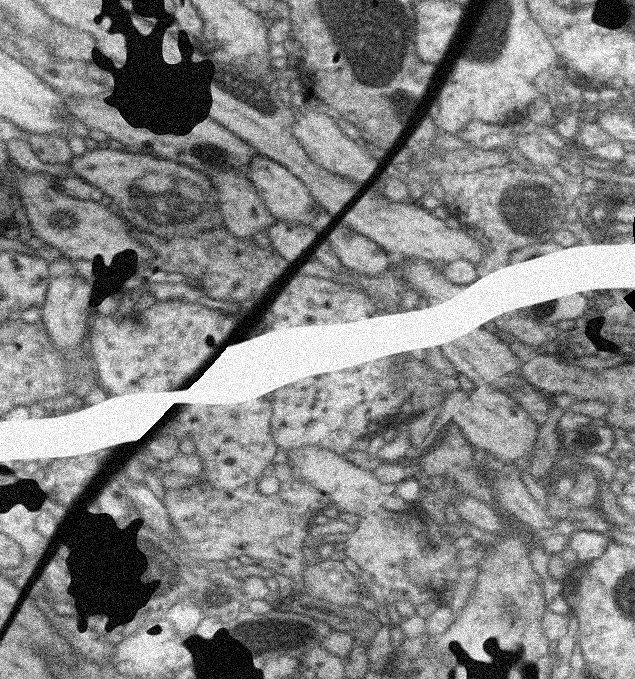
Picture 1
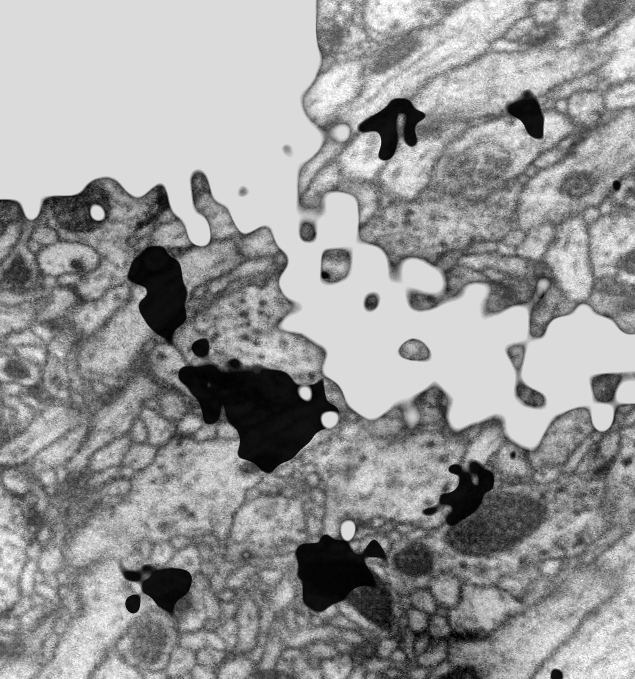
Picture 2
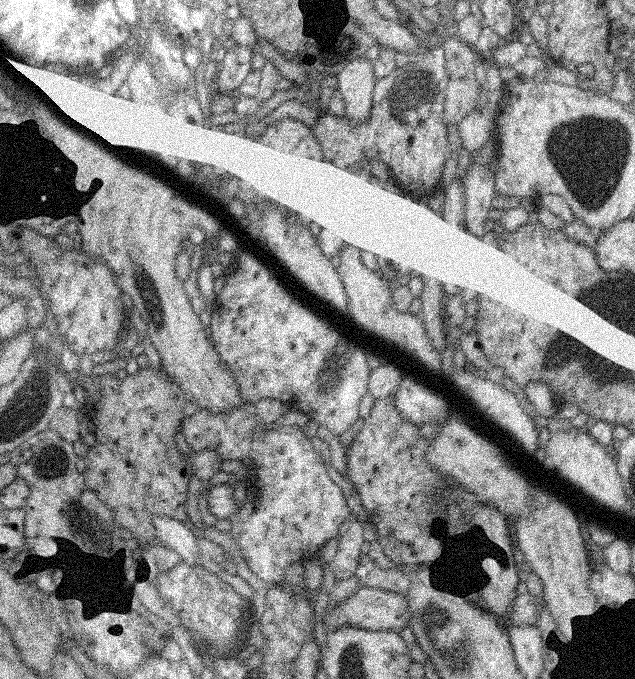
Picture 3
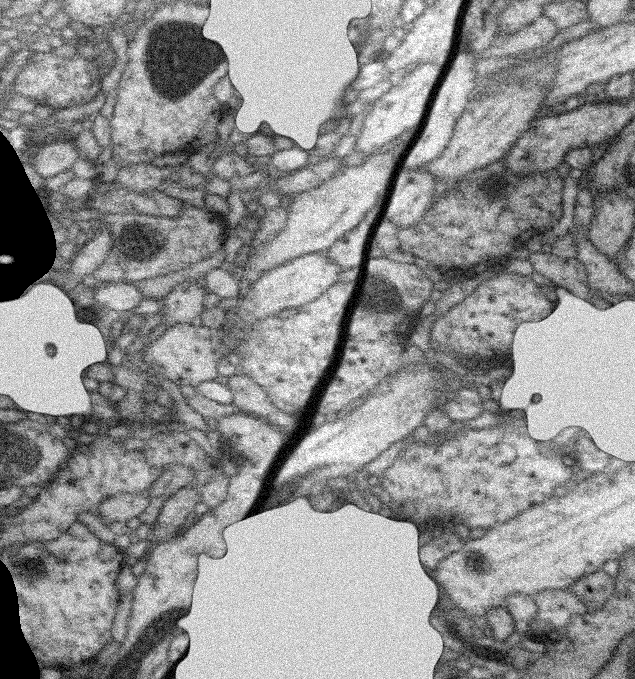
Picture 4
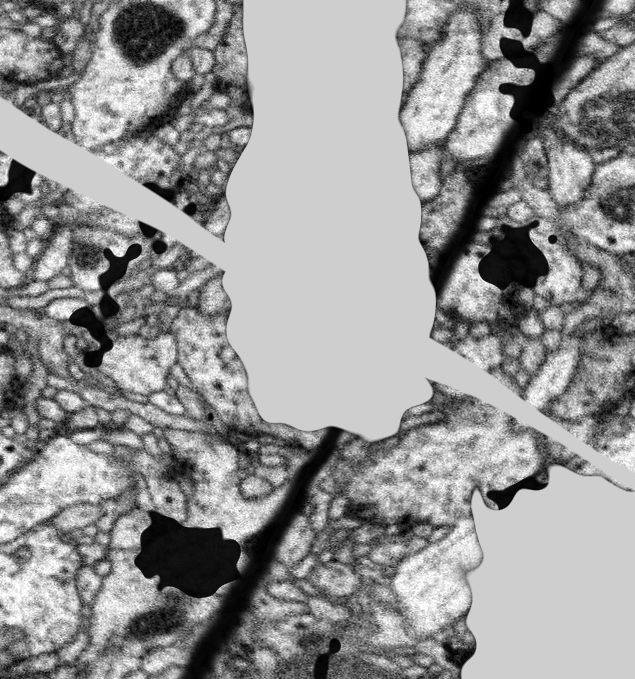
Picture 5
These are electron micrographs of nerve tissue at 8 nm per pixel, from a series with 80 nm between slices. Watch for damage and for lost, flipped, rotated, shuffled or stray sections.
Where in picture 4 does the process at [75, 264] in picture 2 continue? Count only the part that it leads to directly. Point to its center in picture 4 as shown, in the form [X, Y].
[120, 297]

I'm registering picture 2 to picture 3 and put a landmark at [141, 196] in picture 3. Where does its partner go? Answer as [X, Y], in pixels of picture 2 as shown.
[161, 480]

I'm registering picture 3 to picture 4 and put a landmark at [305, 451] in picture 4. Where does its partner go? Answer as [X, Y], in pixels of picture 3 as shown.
[173, 301]

